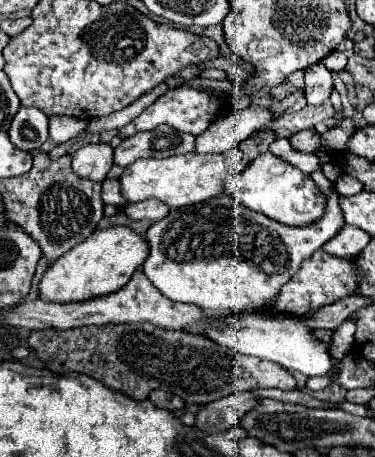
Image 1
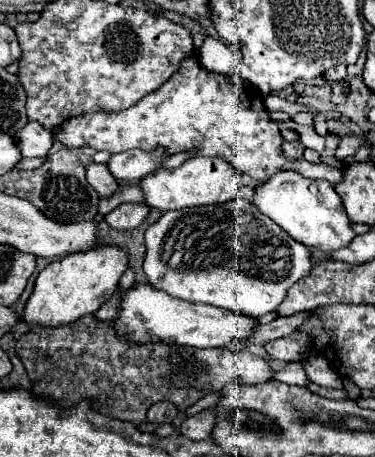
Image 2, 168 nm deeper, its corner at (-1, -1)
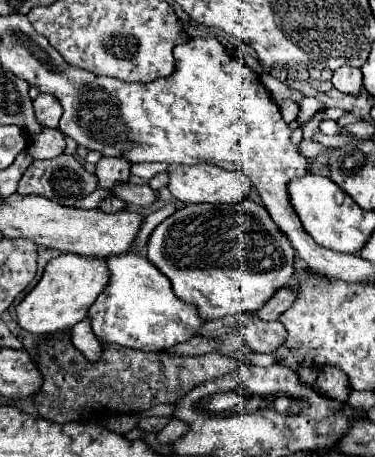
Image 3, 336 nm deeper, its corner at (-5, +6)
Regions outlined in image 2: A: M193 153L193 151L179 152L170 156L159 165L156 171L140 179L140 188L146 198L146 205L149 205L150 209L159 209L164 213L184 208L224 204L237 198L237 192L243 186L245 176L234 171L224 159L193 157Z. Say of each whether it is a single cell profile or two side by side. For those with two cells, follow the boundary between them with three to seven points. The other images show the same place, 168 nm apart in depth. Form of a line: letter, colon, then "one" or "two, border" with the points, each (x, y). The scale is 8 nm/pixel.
A: two, border (192, 157), (189, 157), (176, 167), (158, 169)

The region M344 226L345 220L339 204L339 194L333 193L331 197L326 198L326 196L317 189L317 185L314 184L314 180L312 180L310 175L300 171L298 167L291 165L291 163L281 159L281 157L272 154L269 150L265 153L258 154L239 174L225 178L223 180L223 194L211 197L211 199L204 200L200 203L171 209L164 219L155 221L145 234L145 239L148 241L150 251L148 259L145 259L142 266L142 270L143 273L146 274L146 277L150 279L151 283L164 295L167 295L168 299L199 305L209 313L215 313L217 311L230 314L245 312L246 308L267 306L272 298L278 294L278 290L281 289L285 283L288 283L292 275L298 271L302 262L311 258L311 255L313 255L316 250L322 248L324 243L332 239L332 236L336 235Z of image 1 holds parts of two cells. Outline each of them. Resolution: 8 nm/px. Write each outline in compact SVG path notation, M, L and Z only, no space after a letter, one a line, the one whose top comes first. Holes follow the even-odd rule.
M269 151L258 154L239 174L223 180L223 194L232 196L246 208L291 227L302 227L320 219L327 198L310 175Z
M337 193L327 198L320 219L302 227L291 227L274 221L263 213L246 208L232 196L220 194L200 203L171 209L164 219L155 221L145 234L150 251L142 270L168 299L199 305L209 313L245 312L246 308L267 306L278 294L278 290L298 271L302 262L311 258L316 250L322 248L344 226L345 220Z

